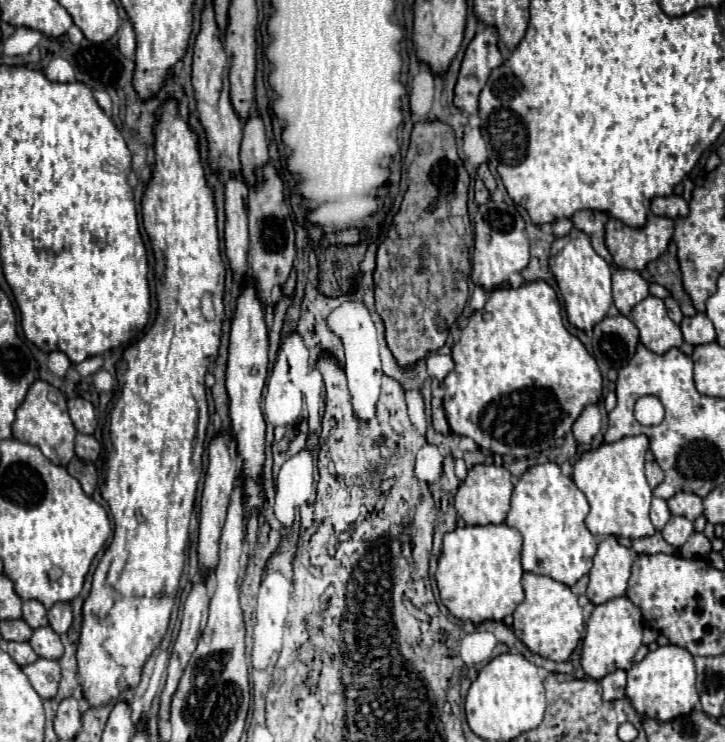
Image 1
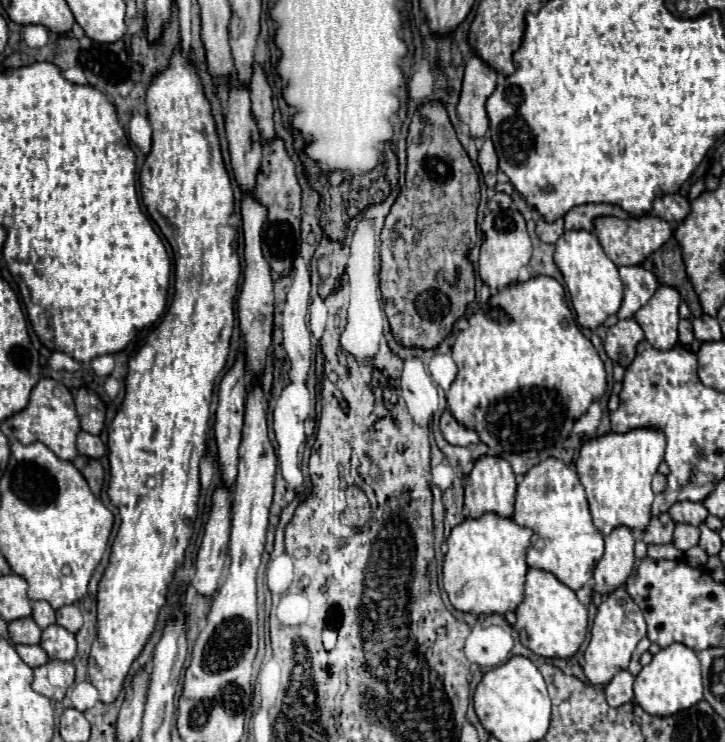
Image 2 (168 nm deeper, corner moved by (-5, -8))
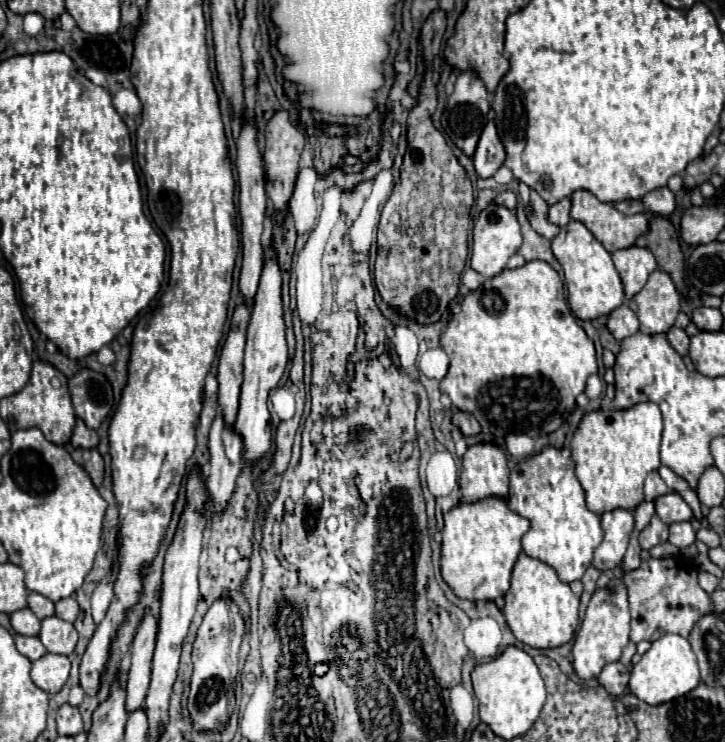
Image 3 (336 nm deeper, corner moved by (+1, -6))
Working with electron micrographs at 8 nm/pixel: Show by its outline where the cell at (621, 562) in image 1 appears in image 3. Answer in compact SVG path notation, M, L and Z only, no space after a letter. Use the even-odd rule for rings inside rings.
M612 510L602 514L604 540L596 548L592 560L592 566L596 570L604 572L622 564L632 528L634 528L634 514L630 510Z

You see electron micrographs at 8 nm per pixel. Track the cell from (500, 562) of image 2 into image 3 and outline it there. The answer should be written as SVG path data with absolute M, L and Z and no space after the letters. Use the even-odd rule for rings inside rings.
M484 498L474 504L458 504L444 516L440 570L452 592L470 602L488 602L510 590L512 568L522 552L520 540L530 530L526 518L512 512L502 498Z

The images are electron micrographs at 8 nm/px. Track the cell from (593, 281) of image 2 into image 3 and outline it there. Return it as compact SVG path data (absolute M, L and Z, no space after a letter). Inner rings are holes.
M568 222L560 234L552 240L552 252L560 266L564 268L564 280L568 288L568 304L576 318L580 320L598 320L604 314L610 314L614 308L624 304L622 280L612 264L612 256L606 248L592 236L592 232L582 222Z

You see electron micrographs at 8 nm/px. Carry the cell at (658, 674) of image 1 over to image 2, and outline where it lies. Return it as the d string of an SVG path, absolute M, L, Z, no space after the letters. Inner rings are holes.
M672 644L662 648L652 656L652 662L646 664L634 682L634 700L654 716L672 716L678 710L686 710L702 700L702 676L700 660L692 648L684 644Z

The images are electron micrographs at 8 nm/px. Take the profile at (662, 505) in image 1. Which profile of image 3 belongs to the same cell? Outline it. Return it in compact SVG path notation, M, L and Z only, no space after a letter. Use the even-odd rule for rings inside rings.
M652 516L650 524L640 532L640 546L644 550L650 550L652 546L656 546L660 542L660 530L668 530L668 524L664 524L658 516Z

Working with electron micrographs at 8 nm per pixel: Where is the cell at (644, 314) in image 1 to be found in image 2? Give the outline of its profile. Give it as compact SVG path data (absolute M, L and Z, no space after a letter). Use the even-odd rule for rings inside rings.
M660 286L656 294L636 314L636 322L644 330L644 338L658 350L678 344L678 306L680 294L672 286Z

